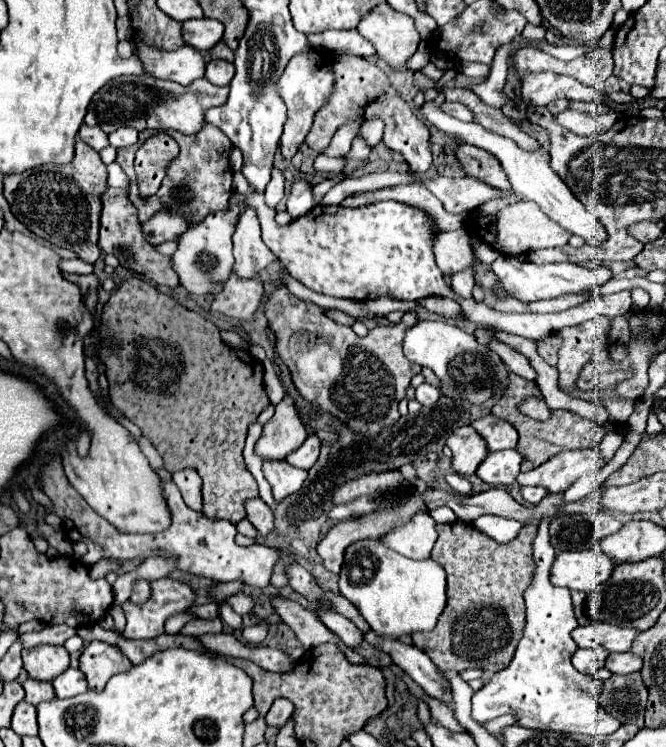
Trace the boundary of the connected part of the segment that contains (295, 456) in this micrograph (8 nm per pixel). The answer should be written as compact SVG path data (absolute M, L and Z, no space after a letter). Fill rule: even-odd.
M311 434L299 450L295 450L295 452L291 452L291 454L287 456L287 462L289 462L291 466L309 470L309 468L317 462L317 456L319 456L319 444L321 444L321 442L319 442L317 434Z

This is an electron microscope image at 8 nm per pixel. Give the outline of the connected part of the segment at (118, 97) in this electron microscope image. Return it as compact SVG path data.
M119 76L117 80L107 82L95 96L93 102L89 104L89 112L85 116L85 124L87 126L99 126L105 132L113 132L117 130L117 126L133 126L137 130L145 130L145 128L153 128L153 130L177 130L183 134L195 134L197 130L201 130L201 126L205 124L203 114L207 108L211 106L221 106L227 100L229 94L229 86L215 86L211 84L207 78L199 78L189 86L181 86L177 82L171 80L159 80L153 76Z

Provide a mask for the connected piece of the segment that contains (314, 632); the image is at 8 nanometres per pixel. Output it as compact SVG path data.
M273 598L271 602L275 606L275 612L279 612L283 622L287 626L291 626L295 636L301 640L305 650L319 646L323 642L337 642L351 662L363 662L363 658L359 654L355 654L351 648L347 648L345 644L341 644L341 640L333 632L325 630L323 622L309 608L303 608L299 602L285 600L285 598Z

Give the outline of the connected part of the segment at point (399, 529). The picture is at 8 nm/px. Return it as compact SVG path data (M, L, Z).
M419 510L411 516L409 522L393 526L379 538L391 550L413 558L413 560L427 560L431 558L431 548L437 540L435 520L429 512Z

